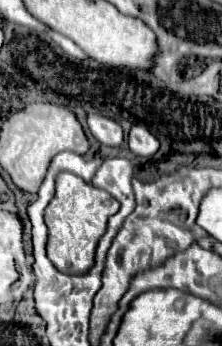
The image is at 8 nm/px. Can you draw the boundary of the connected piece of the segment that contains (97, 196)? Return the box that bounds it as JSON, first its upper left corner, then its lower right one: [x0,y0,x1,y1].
[46,172,120,274]

